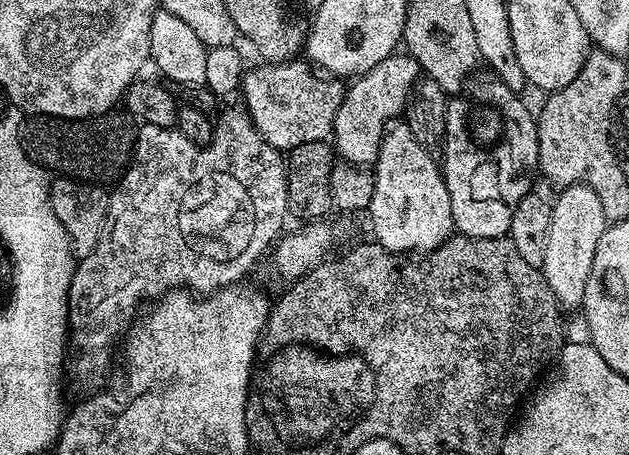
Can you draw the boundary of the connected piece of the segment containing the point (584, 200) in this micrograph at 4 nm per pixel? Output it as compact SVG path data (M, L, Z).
M568 185L558 190L559 198L551 201L549 239L545 239L543 277L549 283L549 291L559 300L564 310L578 310L583 303L585 283L589 283L589 271L593 267L593 255L597 255L597 243L607 230L608 219L601 199L588 185Z

